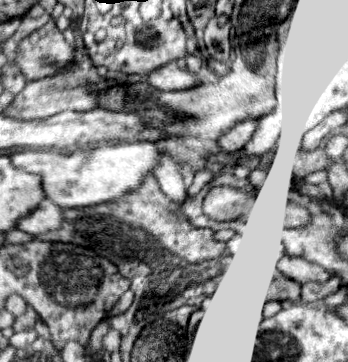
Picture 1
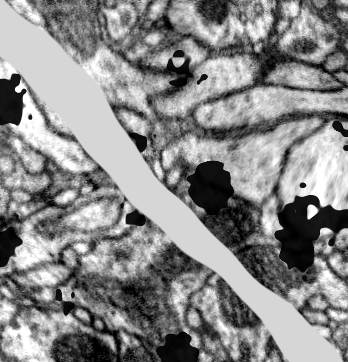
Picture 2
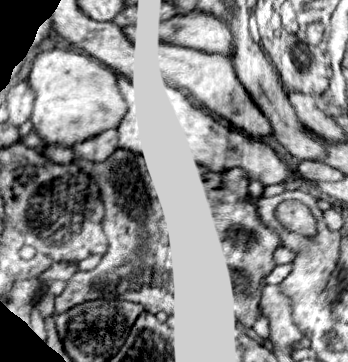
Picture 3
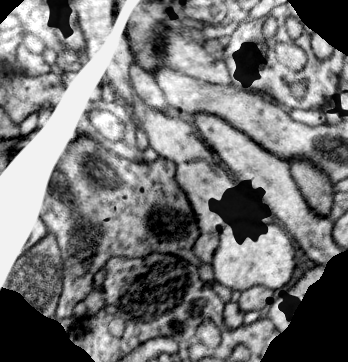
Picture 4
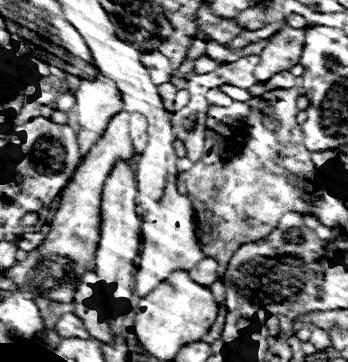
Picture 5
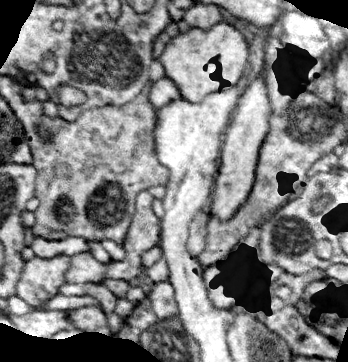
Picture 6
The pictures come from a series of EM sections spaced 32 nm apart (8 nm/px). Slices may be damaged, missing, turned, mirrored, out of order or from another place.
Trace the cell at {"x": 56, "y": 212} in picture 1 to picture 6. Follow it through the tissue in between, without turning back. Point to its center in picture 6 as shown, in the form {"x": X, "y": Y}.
{"x": 163, "y": 92}

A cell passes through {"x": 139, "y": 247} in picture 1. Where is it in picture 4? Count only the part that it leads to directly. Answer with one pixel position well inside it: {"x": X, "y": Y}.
{"x": 99, "y": 206}

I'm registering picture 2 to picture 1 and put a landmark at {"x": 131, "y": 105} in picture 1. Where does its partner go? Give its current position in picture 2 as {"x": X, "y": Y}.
{"x": 219, "y": 86}

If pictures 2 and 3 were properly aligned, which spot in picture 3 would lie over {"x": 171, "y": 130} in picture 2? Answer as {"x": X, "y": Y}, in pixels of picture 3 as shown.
{"x": 281, "y": 154}

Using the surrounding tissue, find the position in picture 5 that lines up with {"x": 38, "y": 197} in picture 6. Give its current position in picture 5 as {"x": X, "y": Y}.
{"x": 297, "y": 123}

